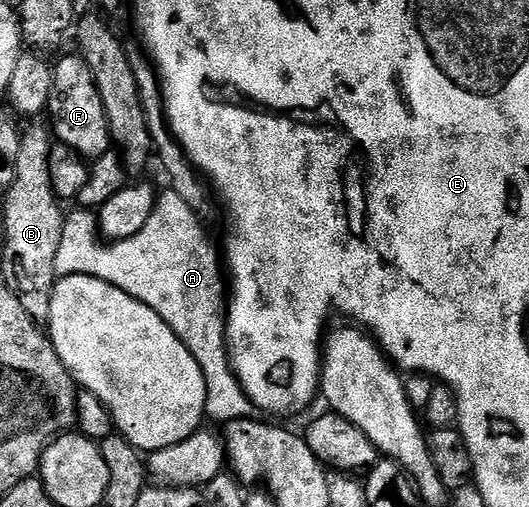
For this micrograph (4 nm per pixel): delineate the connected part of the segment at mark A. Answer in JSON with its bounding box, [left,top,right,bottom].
[54,187,252,421]

